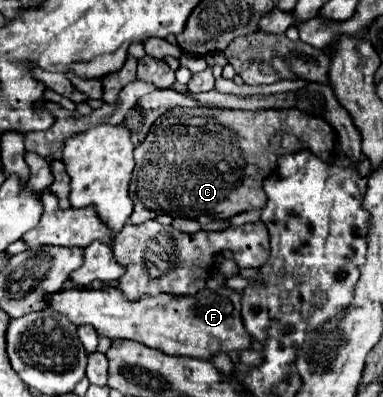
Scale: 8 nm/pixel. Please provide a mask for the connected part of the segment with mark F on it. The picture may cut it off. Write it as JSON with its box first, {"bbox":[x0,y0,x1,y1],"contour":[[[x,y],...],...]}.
{"bbox":[44,288,250,360],"contour":[[[70,288],[44,296],[46,306],[54,312],[62,312],[72,324],[90,324],[98,336],[128,338],[156,348],[170,356],[190,356],[210,360],[216,352],[238,352],[250,346],[250,336],[244,330],[240,318],[240,294],[230,288],[210,290],[204,288],[194,296],[140,296],[138,300],[126,300],[120,288]]]}

